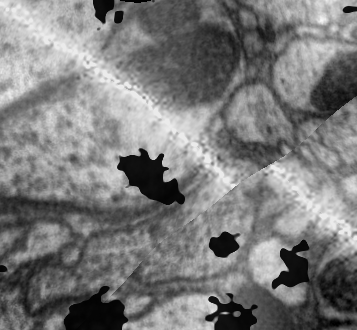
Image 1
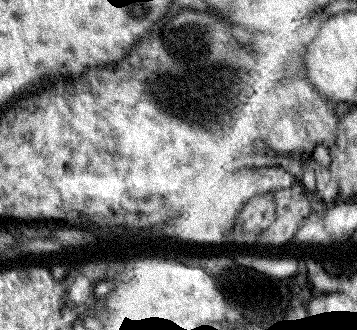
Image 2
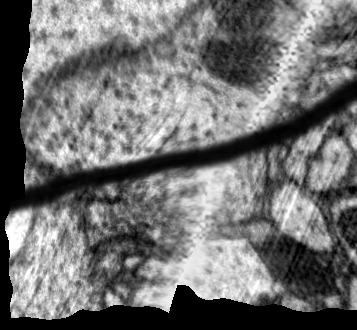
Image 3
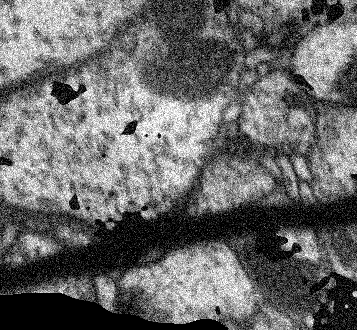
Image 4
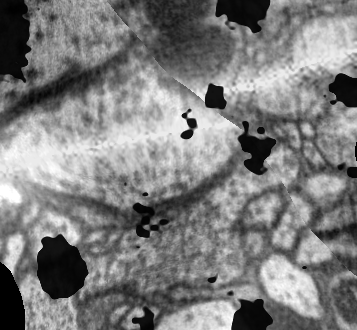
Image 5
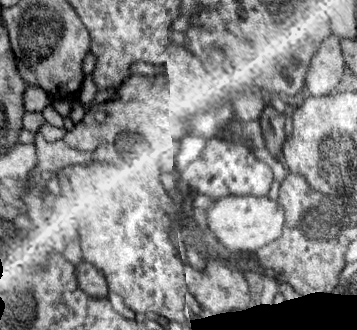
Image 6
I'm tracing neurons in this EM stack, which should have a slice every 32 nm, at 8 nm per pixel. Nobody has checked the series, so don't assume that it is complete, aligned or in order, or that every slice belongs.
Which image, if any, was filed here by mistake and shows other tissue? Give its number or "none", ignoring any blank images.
6

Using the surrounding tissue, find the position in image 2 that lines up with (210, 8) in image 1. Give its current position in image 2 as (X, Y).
(219, 43)

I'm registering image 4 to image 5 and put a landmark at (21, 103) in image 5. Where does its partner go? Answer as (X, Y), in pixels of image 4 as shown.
(0, 93)

